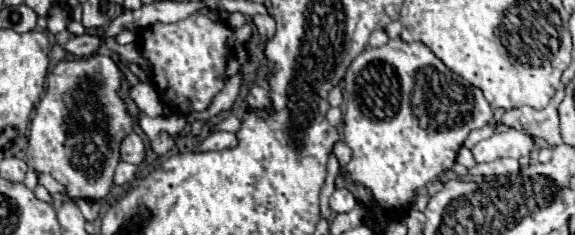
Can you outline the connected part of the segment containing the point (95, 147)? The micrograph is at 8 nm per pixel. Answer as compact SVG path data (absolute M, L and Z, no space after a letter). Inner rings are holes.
M93 56L87 60L65 60L55 66L47 78L47 90L31 120L27 164L35 172L47 172L67 188L69 198L101 200L113 186L113 172L119 162L119 144L127 132L133 130L133 120L127 114L125 102L117 96L121 72L109 56Z

